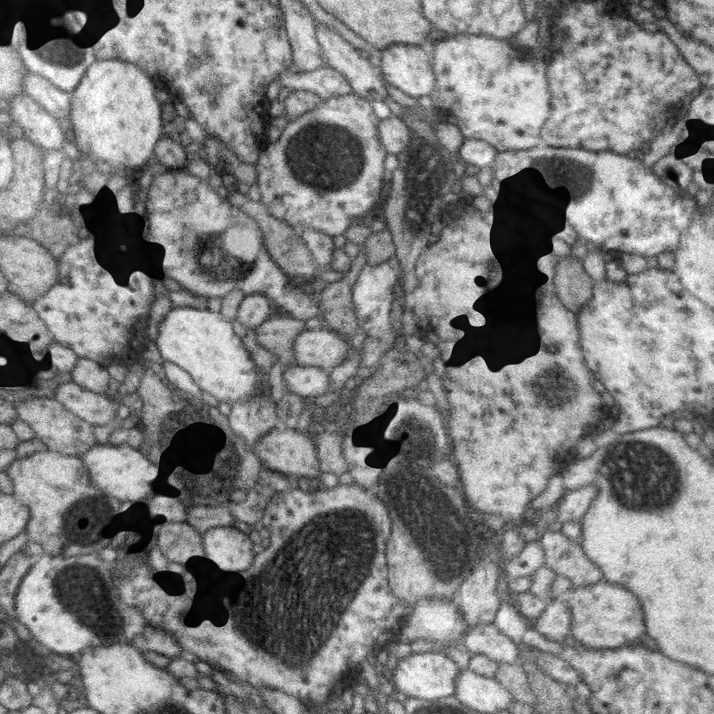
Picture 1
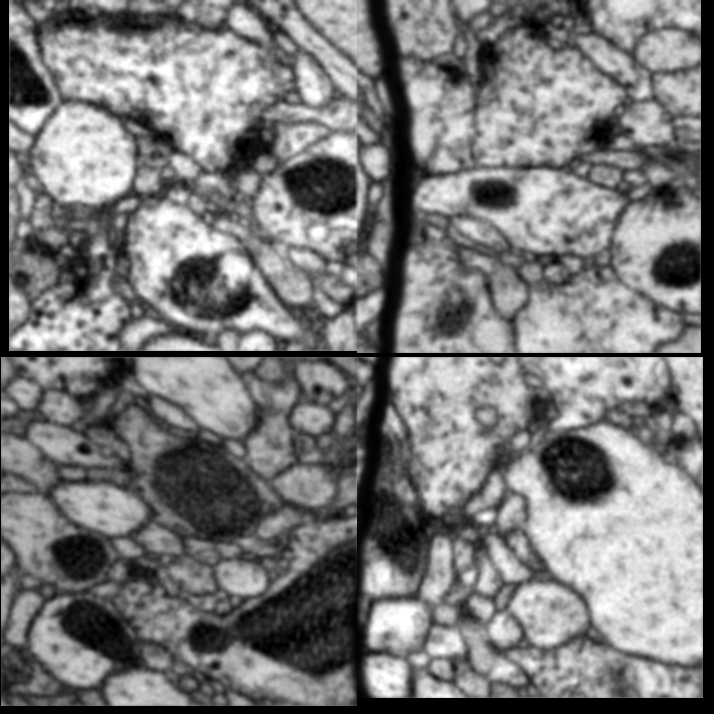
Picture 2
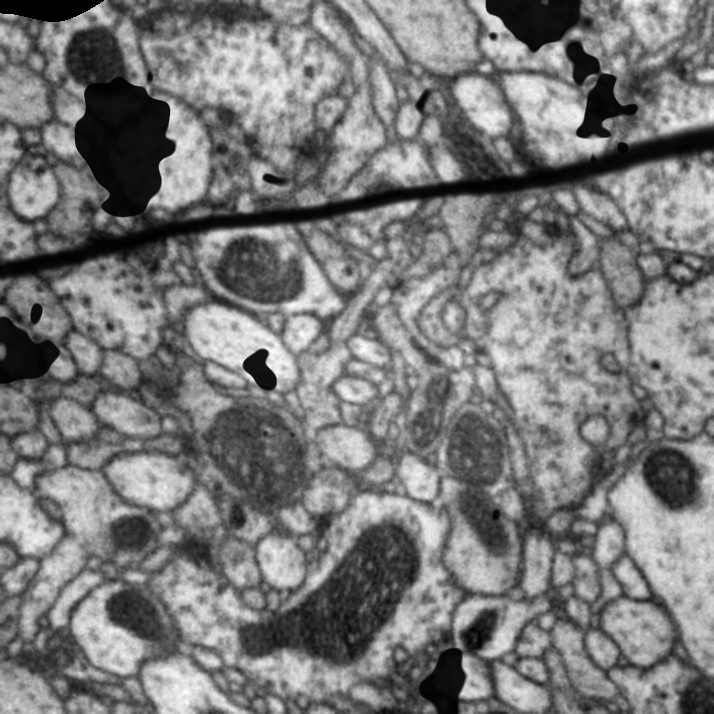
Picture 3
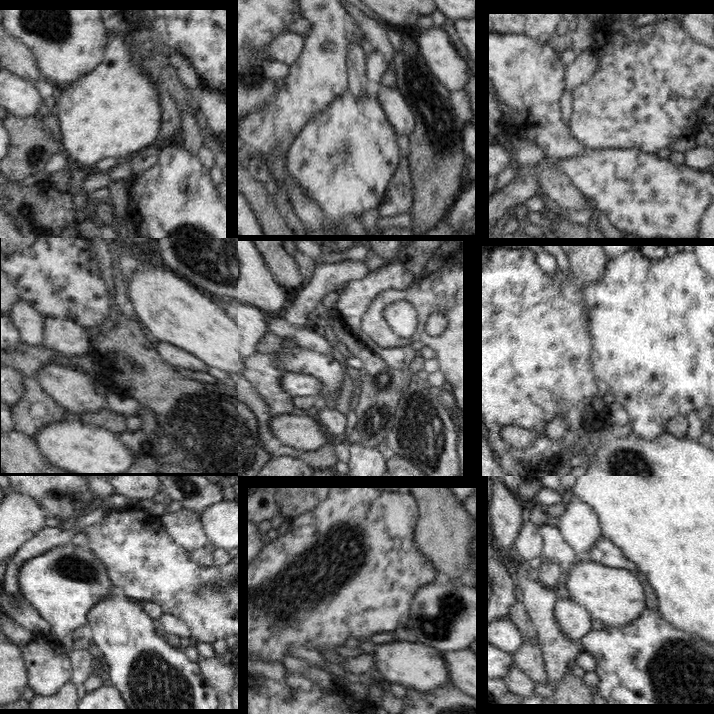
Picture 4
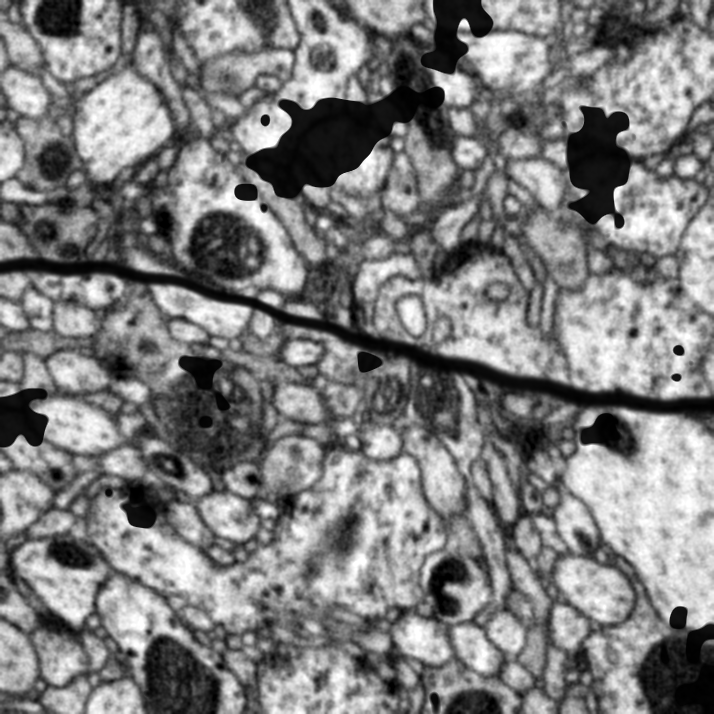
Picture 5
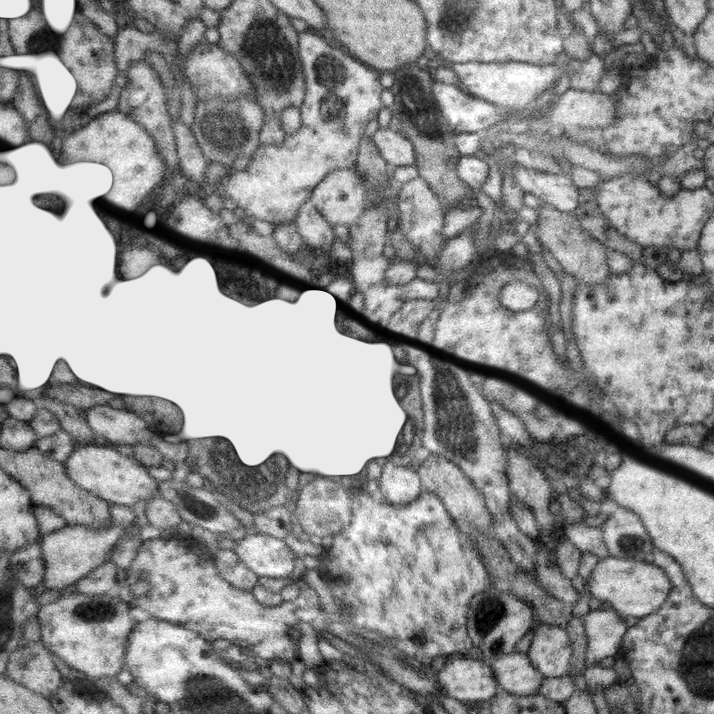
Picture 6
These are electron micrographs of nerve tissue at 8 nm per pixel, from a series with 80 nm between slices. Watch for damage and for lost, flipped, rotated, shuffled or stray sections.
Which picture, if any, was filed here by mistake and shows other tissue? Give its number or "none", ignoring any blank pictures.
none

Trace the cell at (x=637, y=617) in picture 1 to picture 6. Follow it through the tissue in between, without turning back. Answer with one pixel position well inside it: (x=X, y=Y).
(x=636, y=588)

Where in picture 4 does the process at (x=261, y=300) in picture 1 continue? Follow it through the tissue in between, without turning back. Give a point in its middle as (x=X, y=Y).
(x=247, y=321)

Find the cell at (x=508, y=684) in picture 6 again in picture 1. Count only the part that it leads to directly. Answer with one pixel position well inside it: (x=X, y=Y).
(x=483, y=694)

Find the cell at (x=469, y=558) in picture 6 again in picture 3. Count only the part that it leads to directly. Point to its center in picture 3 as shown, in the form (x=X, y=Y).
(x=381, y=579)

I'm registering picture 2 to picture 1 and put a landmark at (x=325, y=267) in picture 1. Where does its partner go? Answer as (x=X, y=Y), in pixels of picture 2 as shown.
(x=327, y=299)

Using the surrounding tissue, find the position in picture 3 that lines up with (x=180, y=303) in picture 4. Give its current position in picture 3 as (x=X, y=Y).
(x=223, y=323)

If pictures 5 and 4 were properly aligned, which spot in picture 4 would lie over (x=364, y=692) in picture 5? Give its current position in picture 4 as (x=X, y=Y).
(x=337, y=710)

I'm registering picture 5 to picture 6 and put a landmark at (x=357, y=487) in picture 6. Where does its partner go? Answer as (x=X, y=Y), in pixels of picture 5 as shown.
(x=334, y=444)

